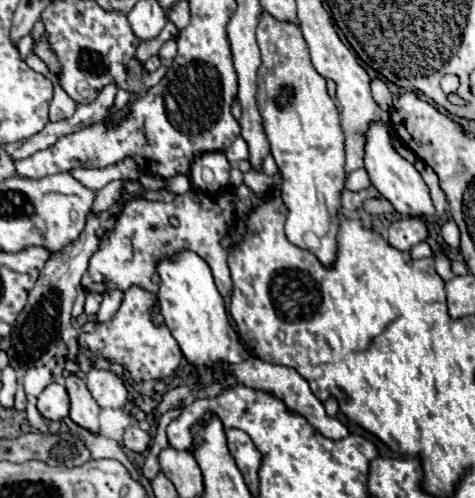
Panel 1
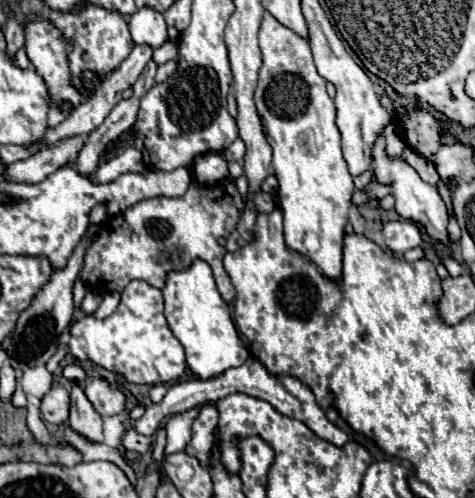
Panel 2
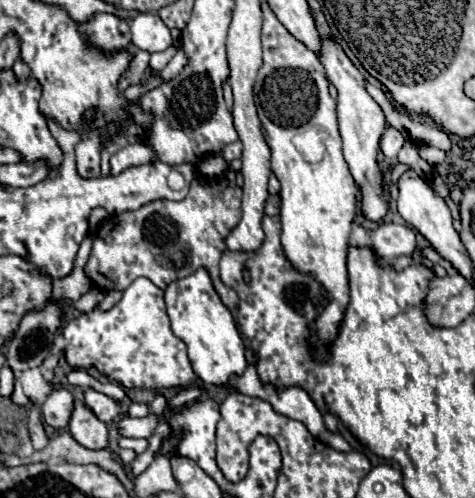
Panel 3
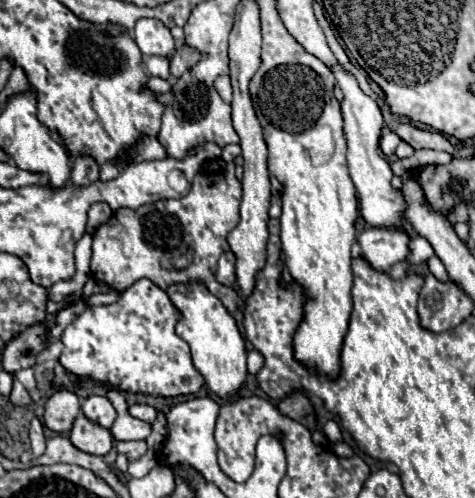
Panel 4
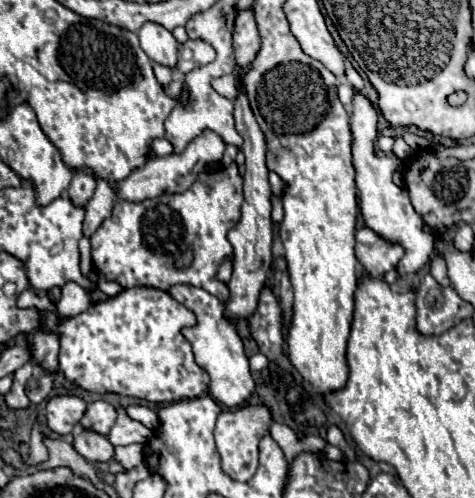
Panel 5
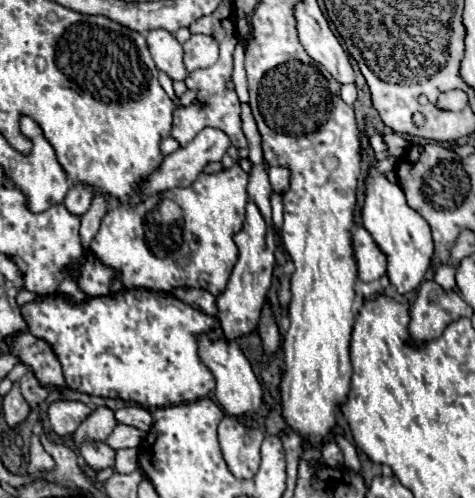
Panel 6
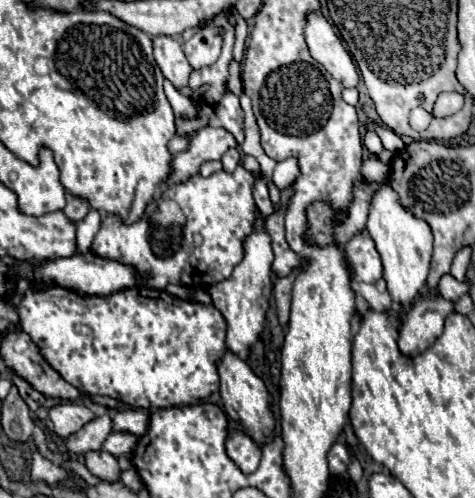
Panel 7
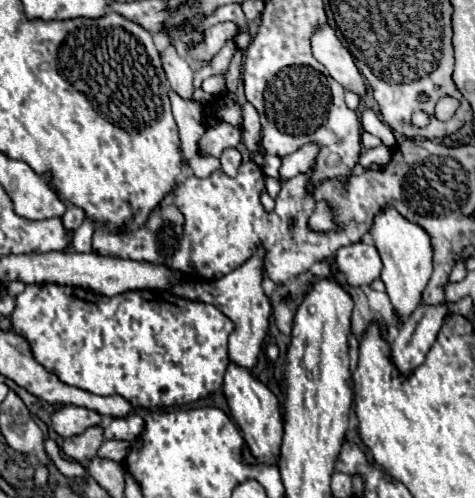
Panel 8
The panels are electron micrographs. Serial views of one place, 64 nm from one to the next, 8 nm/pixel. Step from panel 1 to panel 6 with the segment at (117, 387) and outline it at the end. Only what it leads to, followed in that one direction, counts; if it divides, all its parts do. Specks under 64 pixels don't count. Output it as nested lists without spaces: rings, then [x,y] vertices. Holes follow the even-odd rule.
[[[100,406],[92,410],[92,414],[86,420],[82,420],[78,430],[72,434],[74,442],[80,444],[80,440],[106,440],[116,424],[118,422],[114,418],[114,412],[106,406]]]

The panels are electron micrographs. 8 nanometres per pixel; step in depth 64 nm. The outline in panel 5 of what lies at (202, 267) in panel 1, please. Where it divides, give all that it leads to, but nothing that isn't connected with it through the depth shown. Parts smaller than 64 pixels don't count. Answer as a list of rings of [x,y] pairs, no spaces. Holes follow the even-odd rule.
[[[176,284],[168,290],[168,294],[196,316],[196,324],[182,328],[182,334],[192,344],[196,364],[210,376],[210,394],[224,406],[238,408],[254,392],[254,380],[248,368],[248,358],[244,354],[238,330],[234,322],[228,320],[224,314],[224,304],[206,290],[188,284]]]

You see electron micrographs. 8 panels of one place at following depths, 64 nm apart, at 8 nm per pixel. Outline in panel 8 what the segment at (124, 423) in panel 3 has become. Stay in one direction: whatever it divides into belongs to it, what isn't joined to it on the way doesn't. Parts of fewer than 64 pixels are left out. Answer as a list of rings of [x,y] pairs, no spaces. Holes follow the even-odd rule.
[[[104,440],[104,444],[98,450],[98,456],[100,458],[110,458],[110,460],[122,464],[130,446],[132,446],[132,442],[126,442],[126,440]]]

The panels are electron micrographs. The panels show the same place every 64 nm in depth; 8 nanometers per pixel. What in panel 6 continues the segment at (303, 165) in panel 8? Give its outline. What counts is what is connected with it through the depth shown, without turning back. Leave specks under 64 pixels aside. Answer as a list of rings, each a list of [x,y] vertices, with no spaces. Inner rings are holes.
[[[270,168],[270,184],[272,190],[278,194],[284,194],[288,190],[288,170],[286,168]]]

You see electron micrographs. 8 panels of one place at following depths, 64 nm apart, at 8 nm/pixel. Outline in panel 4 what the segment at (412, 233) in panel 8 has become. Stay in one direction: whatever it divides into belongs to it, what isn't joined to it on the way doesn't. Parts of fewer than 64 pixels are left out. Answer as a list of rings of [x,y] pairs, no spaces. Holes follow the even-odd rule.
[[[336,62],[330,68],[330,72],[334,74],[336,84],[344,92],[344,100],[340,102],[340,108],[342,108],[342,118],[344,118],[344,136],[346,136],[346,144],[348,144],[346,158],[348,158],[350,176],[358,190],[360,212],[370,226],[402,228],[400,222],[404,218],[404,198],[390,184],[390,180],[392,180],[390,164],[384,158],[380,158],[380,154],[378,154],[378,140],[380,140],[380,132],[382,132],[382,124],[384,124],[382,112],[380,112],[378,104],[360,90],[358,80],[350,72],[346,72],[342,68],[342,64]],[[410,234],[410,250],[412,250],[412,254],[410,254],[410,262],[412,264],[420,264],[420,262],[428,261],[432,256],[434,256],[434,250],[432,250],[432,246],[428,244],[428,240],[424,240],[422,236],[418,236],[418,234]]]

